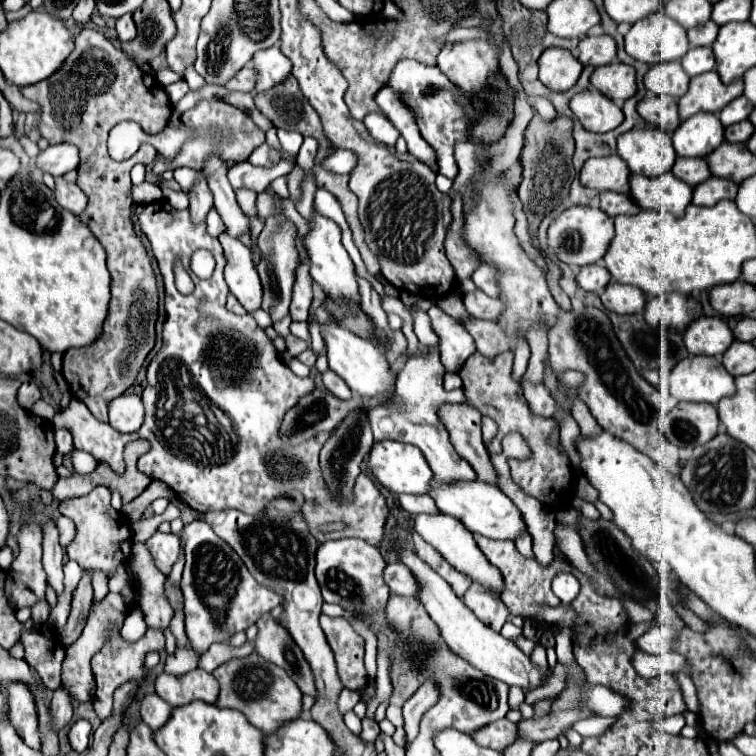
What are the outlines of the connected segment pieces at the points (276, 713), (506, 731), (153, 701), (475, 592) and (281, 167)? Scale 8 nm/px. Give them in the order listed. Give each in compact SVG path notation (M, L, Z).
M254 652L246 658L234 658L218 666L212 674L220 682L220 696L216 706L240 710L248 722L260 728L264 734L272 734L282 722L294 720L302 712L302 692L298 690L296 682L292 682L292 678L288 678L282 668L266 662Z
M508 718L496 720L490 726L482 726L476 730L476 734L470 734L476 744L492 748L492 750L504 750L516 740L516 724L512 724Z
M146 694L140 702L140 716L152 730L158 730L170 718L170 712L172 706L168 706L158 694Z
M476 582L468 588L462 600L476 614L476 618L480 618L492 630L500 630L510 614L496 592L490 592L482 584L476 584Z
M280 160L278 164L270 166L270 168L262 168L262 166L252 166L250 162L240 162L228 168L228 180L232 184L232 188L250 188L254 192L264 192L266 186L278 178L278 176L286 176L288 170L292 170L294 162L288 160Z

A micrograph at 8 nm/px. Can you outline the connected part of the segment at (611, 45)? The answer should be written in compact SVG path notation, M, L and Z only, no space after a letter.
M606 34L586 36L578 44L578 52L578 58L584 66L606 66L616 58L616 42Z

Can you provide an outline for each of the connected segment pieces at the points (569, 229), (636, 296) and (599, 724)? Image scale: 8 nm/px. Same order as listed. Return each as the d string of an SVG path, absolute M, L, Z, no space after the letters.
M570 206L548 228L548 248L556 258L570 268L582 268L584 264L596 264L604 258L606 248L614 236L614 220L600 208Z
M610 282L606 286L606 292L602 294L602 304L606 310L616 312L616 314L636 314L644 310L646 296L636 286Z
M592 716L592 718L584 718L580 722L574 722L572 728L568 730L576 730L582 737L598 736L604 728L610 728L612 718L600 718L600 716Z

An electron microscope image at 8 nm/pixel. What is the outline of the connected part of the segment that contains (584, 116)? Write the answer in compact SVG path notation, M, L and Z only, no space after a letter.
M580 92L570 100L570 108L588 132L610 132L624 120L622 110L600 92Z

